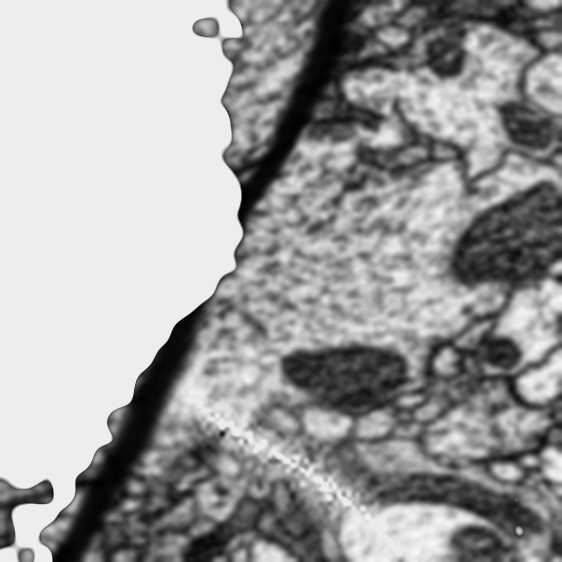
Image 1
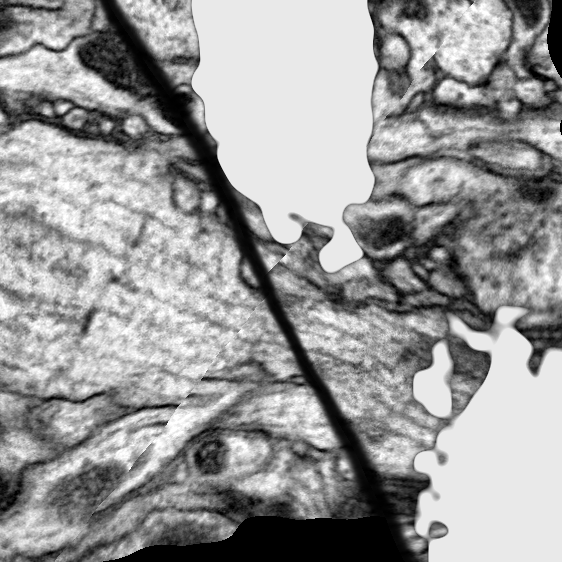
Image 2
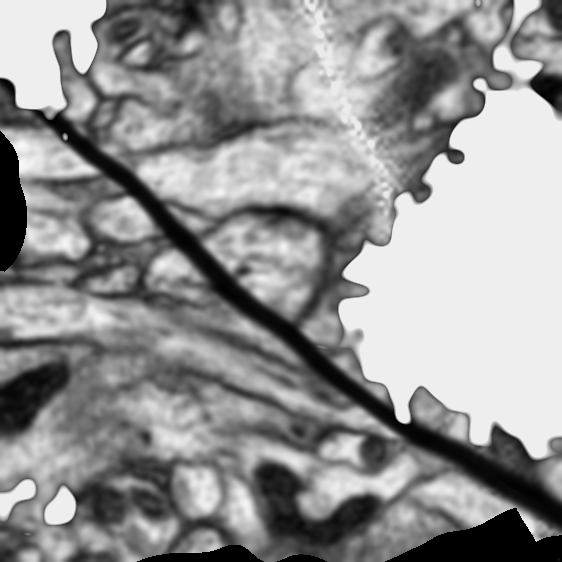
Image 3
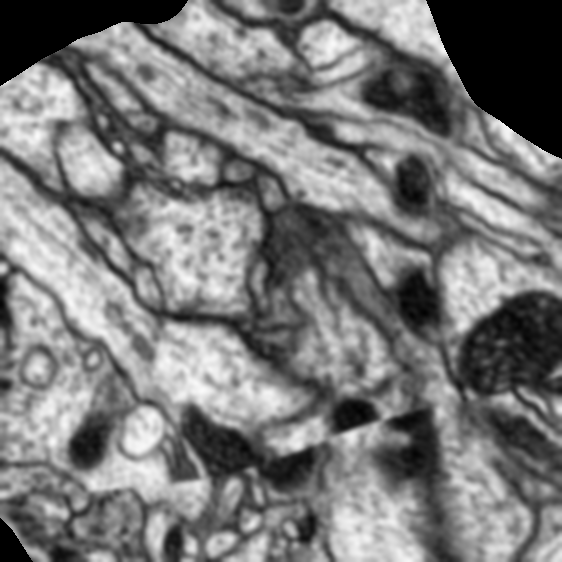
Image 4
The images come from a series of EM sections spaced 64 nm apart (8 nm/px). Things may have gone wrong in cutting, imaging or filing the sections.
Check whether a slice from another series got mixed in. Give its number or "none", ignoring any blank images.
1

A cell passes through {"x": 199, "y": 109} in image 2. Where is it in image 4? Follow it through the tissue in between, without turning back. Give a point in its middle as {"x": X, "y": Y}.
{"x": 143, "y": 429}

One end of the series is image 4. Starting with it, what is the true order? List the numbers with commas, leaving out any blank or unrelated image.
4, 3, 2

